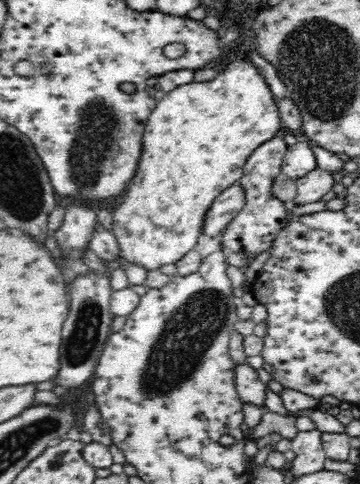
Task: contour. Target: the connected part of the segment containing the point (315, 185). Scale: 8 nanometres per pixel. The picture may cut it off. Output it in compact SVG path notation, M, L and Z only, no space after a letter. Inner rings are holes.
M316 165L302 177L296 178L297 197L294 203L305 205L322 199L332 190L334 180L332 174Z

